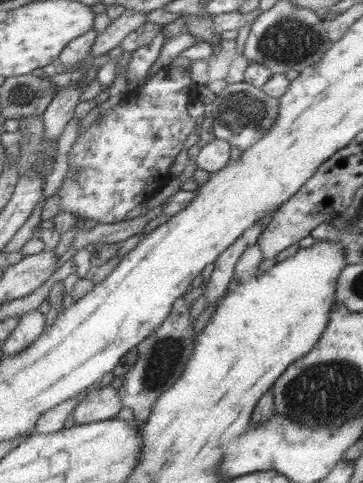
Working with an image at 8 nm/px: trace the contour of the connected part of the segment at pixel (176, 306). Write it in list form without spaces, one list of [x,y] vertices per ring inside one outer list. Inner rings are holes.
[[[185,292],[181,294],[181,297],[175,300],[176,302],[173,304],[171,311],[167,314],[167,317],[164,319],[164,322],[161,322],[160,326],[153,328],[152,333],[149,336],[145,336],[141,342],[139,342],[136,346],[138,357],[135,360],[135,364],[131,366],[131,368],[122,375],[122,383],[121,386],[118,387],[118,394],[121,398],[121,404],[123,404],[123,408],[129,408],[131,412],[133,412],[134,420],[142,422],[147,417],[149,417],[149,411],[151,411],[151,407],[153,407],[153,401],[165,391],[165,389],[169,388],[175,379],[181,375],[181,371],[185,368],[185,363],[187,363],[187,359],[189,359],[189,355],[193,353],[193,347],[195,347],[195,333],[193,331],[193,323],[195,320],[189,320],[189,308],[191,305],[187,305],[183,298]]]

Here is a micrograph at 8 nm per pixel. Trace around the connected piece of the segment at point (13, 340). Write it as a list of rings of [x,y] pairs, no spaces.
[[[34,309],[22,316],[19,326],[11,336],[1,344],[1,350],[6,355],[17,355],[29,348],[45,332],[47,318],[41,310]]]

